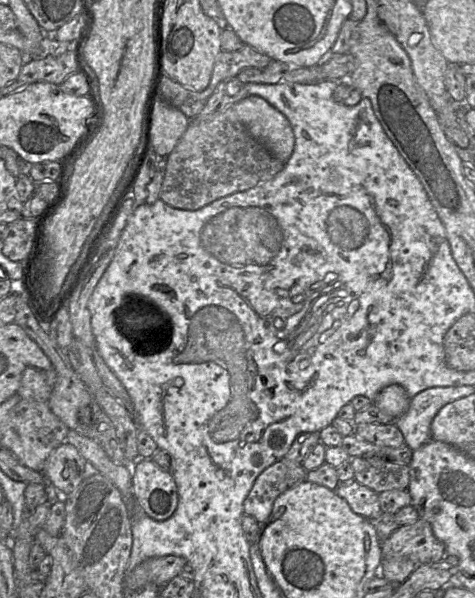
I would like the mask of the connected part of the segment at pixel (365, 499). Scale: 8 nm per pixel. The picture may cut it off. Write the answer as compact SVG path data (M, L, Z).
M356 480L340 483L334 491L347 501L356 514L361 515L368 520L376 520L383 513L378 493Z

